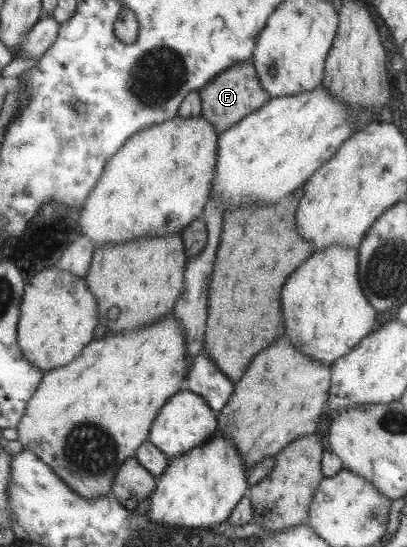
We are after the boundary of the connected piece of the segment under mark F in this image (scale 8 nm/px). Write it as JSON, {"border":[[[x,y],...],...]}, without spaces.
{"border":[[[251,60],[229,66],[211,82],[201,87],[198,95],[201,101],[200,116],[209,121],[210,126],[219,135],[270,100],[270,96],[257,81],[257,74]]]}

